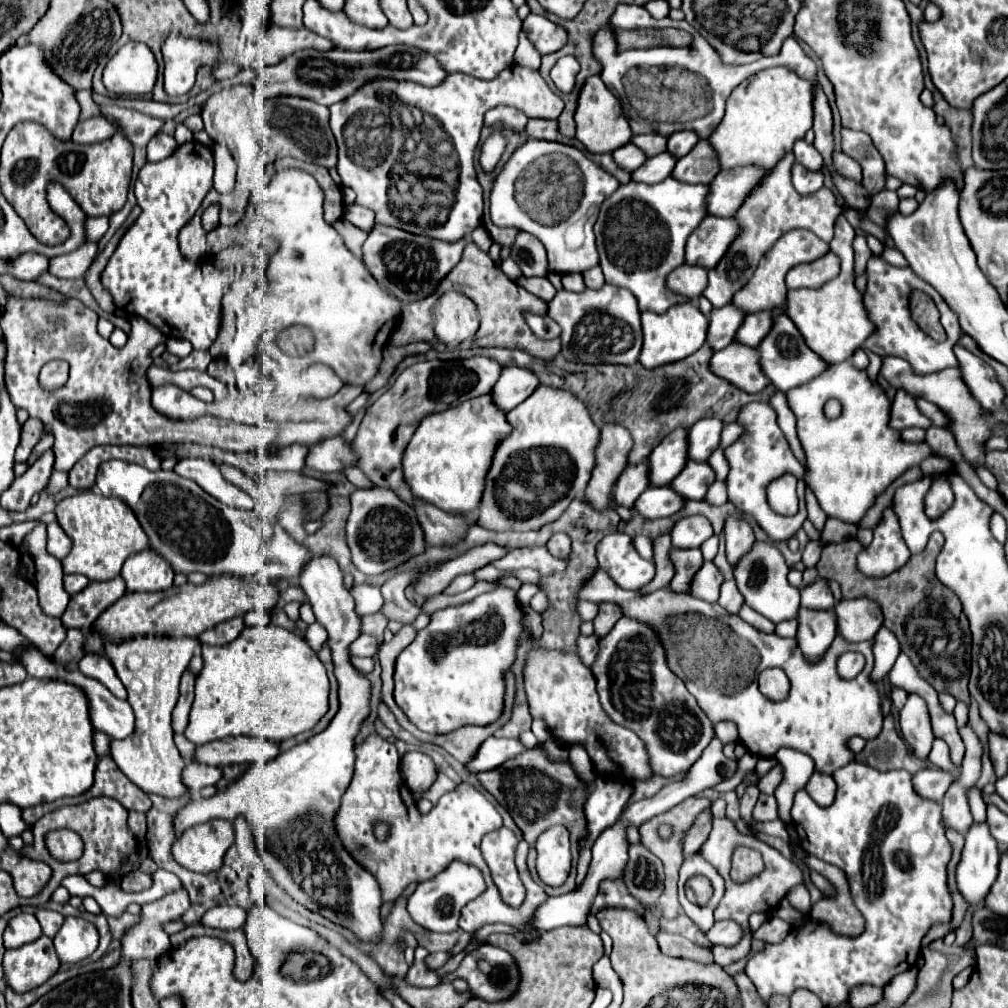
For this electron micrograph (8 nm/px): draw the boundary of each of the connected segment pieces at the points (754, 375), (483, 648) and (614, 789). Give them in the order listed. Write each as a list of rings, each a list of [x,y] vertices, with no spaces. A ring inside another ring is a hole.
[[[731,343],[723,351],[717,351],[709,361],[709,369],[745,393],[759,393],[767,385],[767,377],[759,367],[757,349],[741,343]]]
[[[499,587],[491,593],[479,595],[473,601],[435,611],[431,623],[421,629],[411,645],[407,645],[395,663],[395,703],[425,733],[451,733],[463,725],[489,725],[499,719],[503,709],[503,675],[515,659],[517,641],[523,639],[521,609],[515,591]]]
[[[595,779],[595,787],[589,791],[585,801],[587,833],[579,841],[579,863],[577,863],[577,885],[585,879],[591,863],[591,847],[599,833],[609,829],[623,813],[627,799],[633,793],[631,783],[619,783],[619,779]]]

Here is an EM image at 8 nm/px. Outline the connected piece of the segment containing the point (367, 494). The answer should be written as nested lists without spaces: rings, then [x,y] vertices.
[[[389,487],[355,489],[351,493],[351,513],[347,519],[347,545],[353,565],[365,575],[381,575],[397,569],[411,557],[425,551],[425,535],[413,505],[405,503]]]

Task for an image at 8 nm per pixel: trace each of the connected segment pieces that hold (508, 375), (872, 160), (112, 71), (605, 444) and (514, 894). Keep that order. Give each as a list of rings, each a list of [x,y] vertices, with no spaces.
[[[503,367],[499,381],[491,389],[491,399],[499,409],[507,413],[523,403],[537,389],[537,385],[539,381],[531,371],[521,367]]]
[[[841,129],[841,147],[843,153],[853,157],[861,169],[863,169],[863,187],[867,191],[877,193],[885,187],[885,165],[881,159],[881,153],[875,149],[871,137],[863,131],[853,129]]]
[[[125,43],[103,69],[103,85],[115,95],[143,97],[155,81],[157,61],[145,43]]]
[[[607,425],[601,429],[601,439],[595,449],[593,477],[585,489],[587,501],[595,509],[605,509],[611,499],[611,487],[625,469],[627,451],[631,449],[631,435],[619,425]]]
[[[507,827],[491,831],[481,841],[481,853],[485,863],[491,869],[493,881],[501,891],[501,897],[507,905],[519,907],[525,899],[525,887],[517,875],[515,867],[515,849],[519,839]]]

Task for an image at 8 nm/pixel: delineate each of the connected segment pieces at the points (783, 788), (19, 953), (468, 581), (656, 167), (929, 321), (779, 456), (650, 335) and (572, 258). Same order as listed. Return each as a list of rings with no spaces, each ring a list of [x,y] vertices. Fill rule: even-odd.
[[[779,749],[775,759],[777,759],[777,765],[781,765],[781,769],[783,769],[783,779],[774,795],[778,803],[779,817],[783,823],[789,825],[791,823],[789,811],[793,805],[793,797],[809,781],[811,773],[813,773],[813,765],[811,765],[809,755],[799,753],[795,749]]]
[[[47,935],[25,943],[17,949],[7,949],[3,955],[5,981],[15,993],[25,993],[41,983],[45,983],[59,969],[59,959],[55,959],[53,943]]]
[[[459,575],[459,577],[453,579],[453,583],[443,593],[445,595],[457,595],[461,591],[467,591],[473,585],[475,585],[475,575]]]
[[[667,151],[659,153],[659,155],[647,159],[637,171],[633,171],[631,173],[631,181],[655,185],[655,183],[659,183],[659,181],[669,177],[669,173],[675,167],[675,163],[677,163],[677,159],[673,155],[667,155]]]
[[[913,291],[909,297],[909,307],[913,313],[915,323],[927,333],[931,335],[935,341],[945,341],[945,329],[939,323],[939,311],[933,303],[933,299],[921,291]]]
[[[751,401],[747,405],[743,405],[739,409],[737,415],[737,425],[743,427],[743,435],[725,449],[725,457],[729,461],[729,475],[727,475],[727,495],[729,501],[743,513],[749,515],[757,521],[757,525],[767,533],[767,537],[771,541],[787,541],[791,539],[801,523],[807,517],[807,509],[805,509],[805,469],[801,467],[801,463],[793,457],[793,451],[789,447],[789,441],[785,439],[783,431],[777,425],[777,413],[767,405],[767,403],[759,403],[759,401]],[[783,473],[793,473],[799,479],[799,515],[793,517],[783,517],[777,515],[769,505],[767,505],[767,497],[765,497],[765,487],[769,481],[773,481],[775,477],[783,475]]]
[[[693,301],[677,303],[669,307],[665,313],[641,313],[641,325],[643,325],[643,349],[639,355],[639,361],[643,367],[653,369],[665,363],[673,363],[679,359],[685,359],[687,355],[695,353],[705,343],[707,333],[707,317],[699,311],[699,307]]]
[[[527,139],[493,179],[491,221],[535,235],[547,249],[551,273],[583,273],[599,263],[593,225],[601,203],[617,187],[619,181],[591,163],[579,149],[555,141]]]

